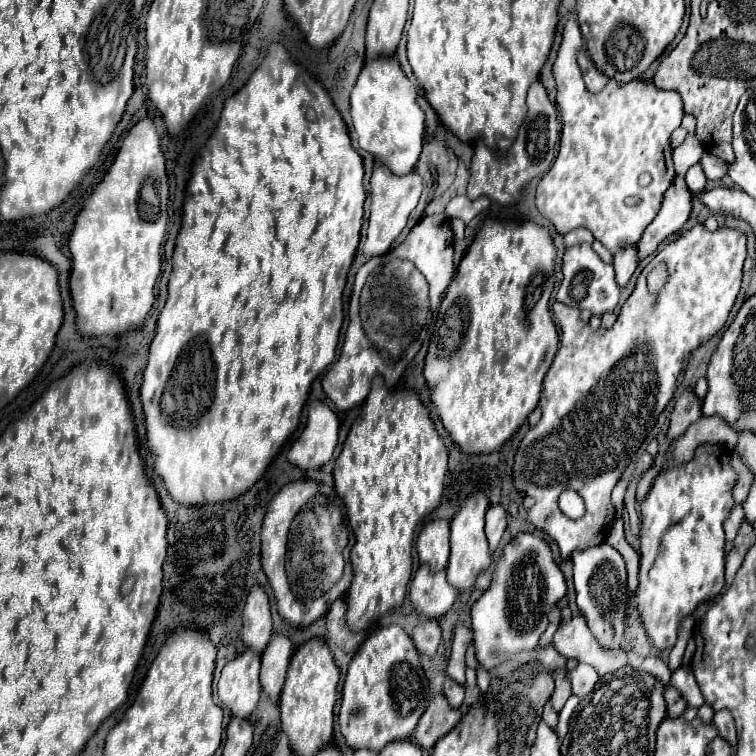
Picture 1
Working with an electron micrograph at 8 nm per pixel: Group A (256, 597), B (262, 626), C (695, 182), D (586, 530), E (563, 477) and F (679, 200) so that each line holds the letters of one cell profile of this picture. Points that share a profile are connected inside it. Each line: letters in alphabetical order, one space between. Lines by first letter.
A B
C
D E
F

